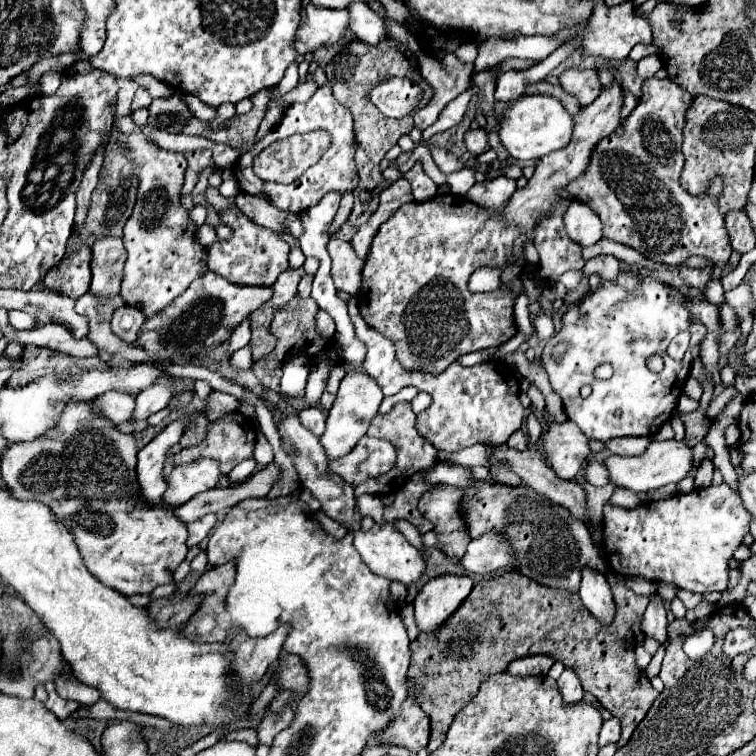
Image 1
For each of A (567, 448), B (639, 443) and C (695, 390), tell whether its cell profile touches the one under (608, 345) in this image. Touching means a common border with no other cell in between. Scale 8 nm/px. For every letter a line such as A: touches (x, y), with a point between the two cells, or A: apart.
A: touches (579, 428)
B: touches (628, 436)
C: touches (683, 383)

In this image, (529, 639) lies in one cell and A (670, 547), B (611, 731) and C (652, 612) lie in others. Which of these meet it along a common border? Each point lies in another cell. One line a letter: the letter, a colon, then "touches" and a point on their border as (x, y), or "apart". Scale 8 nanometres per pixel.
A: touches (616, 571)
B: touches (620, 726)
C: touches (645, 609)

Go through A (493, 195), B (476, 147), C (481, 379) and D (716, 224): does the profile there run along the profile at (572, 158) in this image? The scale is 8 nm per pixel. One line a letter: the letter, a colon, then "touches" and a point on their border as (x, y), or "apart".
A: touches (487, 207)
B: apart
C: touches (394, 346)
D: touches (590, 154)

